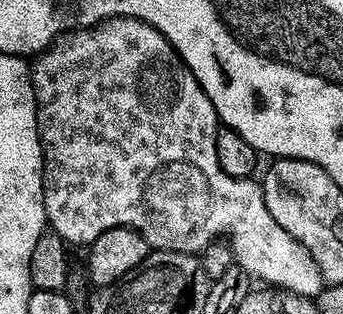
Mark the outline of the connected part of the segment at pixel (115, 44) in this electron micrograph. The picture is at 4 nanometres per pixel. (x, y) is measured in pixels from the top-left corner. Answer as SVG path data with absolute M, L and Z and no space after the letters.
M111 17L101 24L88 29L70 31L57 38L44 53L32 62L31 76L33 79L33 94L37 100L37 130L41 136L41 152L45 154L45 216L47 225L52 232L57 233L70 246L88 246L103 231L108 229L135 229L153 251L172 251L175 253L200 254L208 245L214 244L226 233L228 244L233 250L234 262L249 274L257 277L266 286L278 285L290 294L304 295L306 298L316 298L323 288L321 272L313 256L275 219L271 219L271 211L265 206L265 190L256 180L243 177L232 177L219 167L217 158L217 131L219 122L217 112L207 99L203 87L193 78L192 71L185 62L177 56L167 38L155 27L143 23L134 17Z

